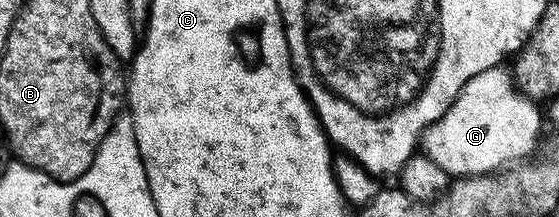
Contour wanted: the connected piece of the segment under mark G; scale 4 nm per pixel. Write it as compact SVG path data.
M496 65L477 73L477 77L465 81L453 105L449 105L447 112L436 123L428 125L423 132L422 154L435 161L448 177L474 177L502 173L530 160L536 154L541 143L539 130L543 127L543 119L535 108L538 107L536 100L528 99L516 88L512 72L508 68L506 71L505 68L506 66Z

